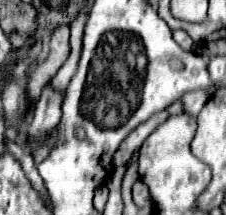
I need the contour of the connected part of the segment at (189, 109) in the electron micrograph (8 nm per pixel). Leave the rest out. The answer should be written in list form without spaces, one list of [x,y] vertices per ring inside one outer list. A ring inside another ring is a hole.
[[[195,90],[195,92],[187,92],[181,96],[181,102],[183,102],[183,110],[185,114],[189,116],[197,116],[201,112],[201,108],[205,106],[205,102],[209,100],[209,96],[203,92],[203,90]]]

